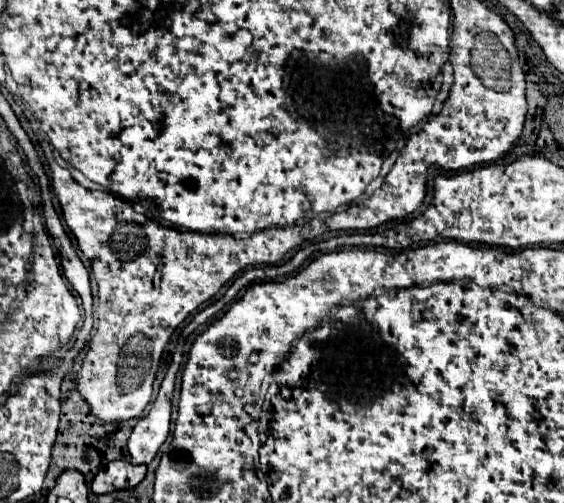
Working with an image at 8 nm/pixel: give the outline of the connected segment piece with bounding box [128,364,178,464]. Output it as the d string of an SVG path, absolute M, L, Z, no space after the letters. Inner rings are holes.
M172 364L160 384L160 390L156 394L156 400L152 402L148 416L138 418L134 430L128 438L128 450L132 454L134 464L150 464L154 460L156 452L160 450L160 446L168 438L176 372L178 372L178 364Z

